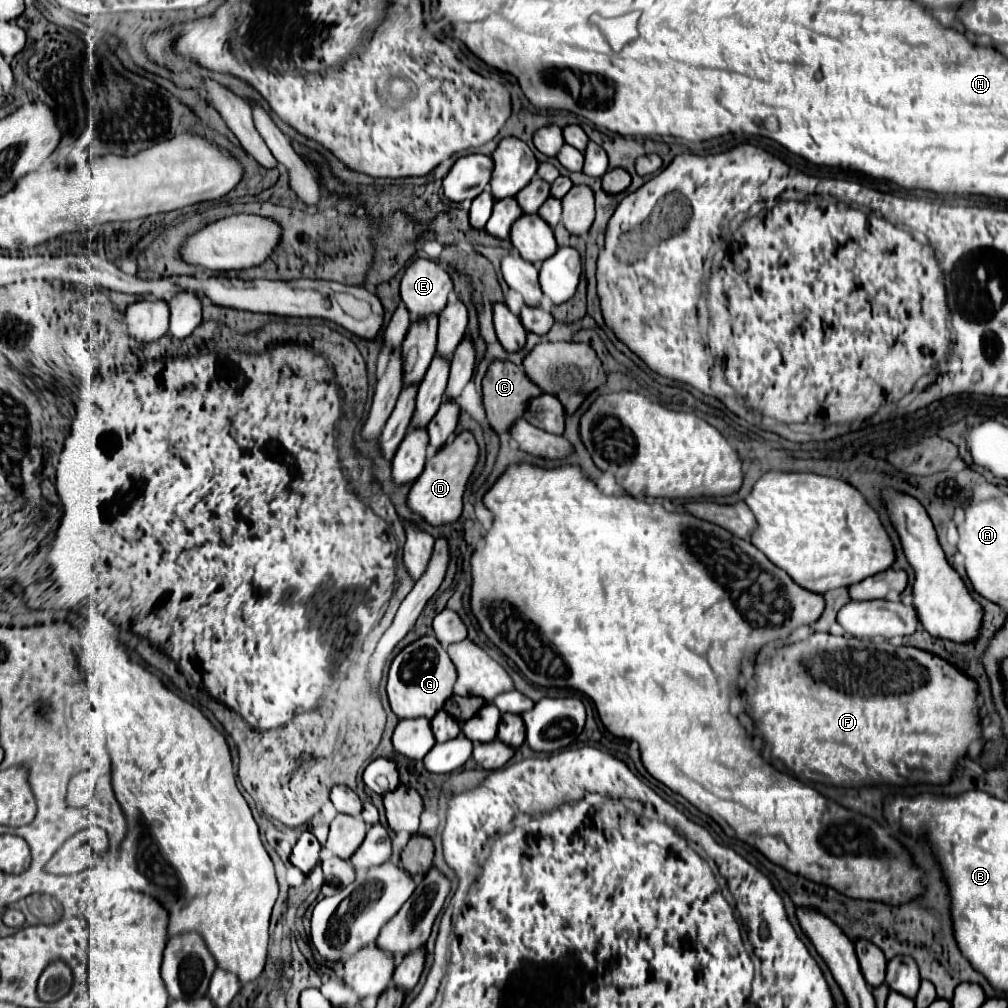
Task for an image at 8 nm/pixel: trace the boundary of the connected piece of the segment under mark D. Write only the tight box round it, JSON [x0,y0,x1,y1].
[407,431,477,527]

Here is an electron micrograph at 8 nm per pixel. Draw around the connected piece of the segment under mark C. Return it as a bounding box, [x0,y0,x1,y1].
[483,361,543,435]

